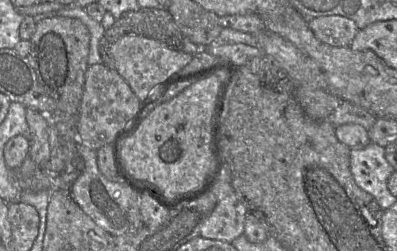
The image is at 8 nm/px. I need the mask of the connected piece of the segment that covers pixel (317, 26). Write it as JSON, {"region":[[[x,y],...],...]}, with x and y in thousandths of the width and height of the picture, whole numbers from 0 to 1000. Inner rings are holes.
{"region":[[[861,64],[796,68],[773,88],[801,159],[841,187],[879,183],[904,120],[887,80]]]}

